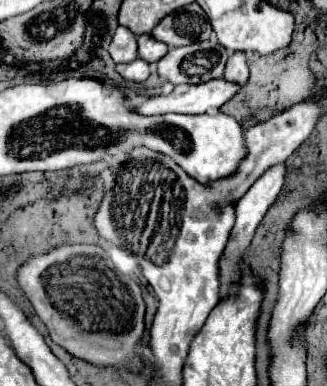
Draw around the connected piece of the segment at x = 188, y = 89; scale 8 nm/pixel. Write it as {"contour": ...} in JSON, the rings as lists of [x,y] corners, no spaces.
{"contour":[[[209,80],[203,84],[179,84],[167,96],[151,96],[137,104],[133,110],[143,116],[155,114],[203,114],[207,110],[221,108],[229,98],[239,92],[237,84],[219,80]]]}

